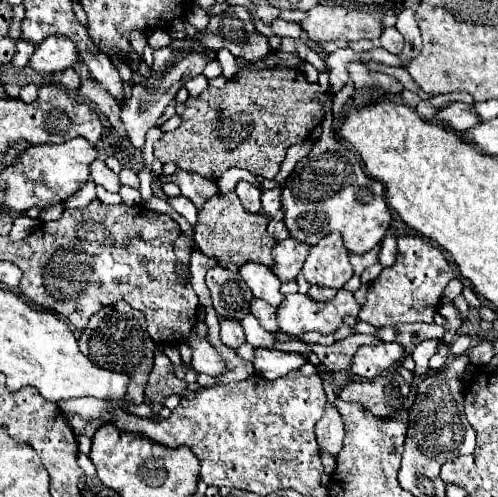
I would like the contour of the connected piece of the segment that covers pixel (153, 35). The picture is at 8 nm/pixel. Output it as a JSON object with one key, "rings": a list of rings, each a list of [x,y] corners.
{"rings":[[[156,29],[156,31],[150,31],[148,33],[148,45],[152,49],[160,49],[160,47],[166,47],[170,43],[170,35],[164,31],[164,29]]]}

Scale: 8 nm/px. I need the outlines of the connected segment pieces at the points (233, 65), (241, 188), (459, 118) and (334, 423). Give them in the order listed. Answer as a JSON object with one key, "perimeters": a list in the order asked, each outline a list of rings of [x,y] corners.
{"perimeters":[[[[220,49],[216,53],[216,59],[218,59],[220,67],[222,67],[222,77],[232,79],[238,73],[238,61],[236,61],[236,57],[228,49]]],[[[240,181],[236,185],[236,193],[244,205],[244,209],[248,213],[260,213],[262,205],[260,205],[260,189],[248,181]]],[[[452,103],[450,107],[436,113],[434,119],[438,123],[446,123],[450,129],[454,129],[458,133],[466,133],[468,129],[476,127],[482,121],[480,115],[474,111],[474,107],[466,105],[466,103]]],[[[328,401],[324,409],[324,417],[316,423],[316,441],[324,451],[336,455],[342,449],[342,439],[344,439],[342,417],[338,409]]]]}

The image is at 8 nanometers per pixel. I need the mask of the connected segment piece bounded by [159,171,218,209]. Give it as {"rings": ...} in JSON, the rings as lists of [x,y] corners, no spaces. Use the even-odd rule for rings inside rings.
{"rings":[[[176,171],[174,175],[166,176],[161,174],[159,180],[162,184],[170,181],[176,181],[182,189],[182,195],[188,197],[196,209],[200,209],[208,197],[216,195],[218,193],[218,187],[214,181],[208,181],[200,175],[194,175],[194,173],[188,173],[188,171]]]}

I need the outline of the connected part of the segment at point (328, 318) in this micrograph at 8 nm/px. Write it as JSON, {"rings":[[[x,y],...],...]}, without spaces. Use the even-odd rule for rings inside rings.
{"rings":[[[340,289],[332,301],[318,303],[308,295],[288,295],[286,301],[278,307],[280,331],[288,335],[302,335],[306,331],[318,331],[322,335],[334,333],[344,315],[358,315],[360,305],[354,301],[354,295],[346,289]]]}

